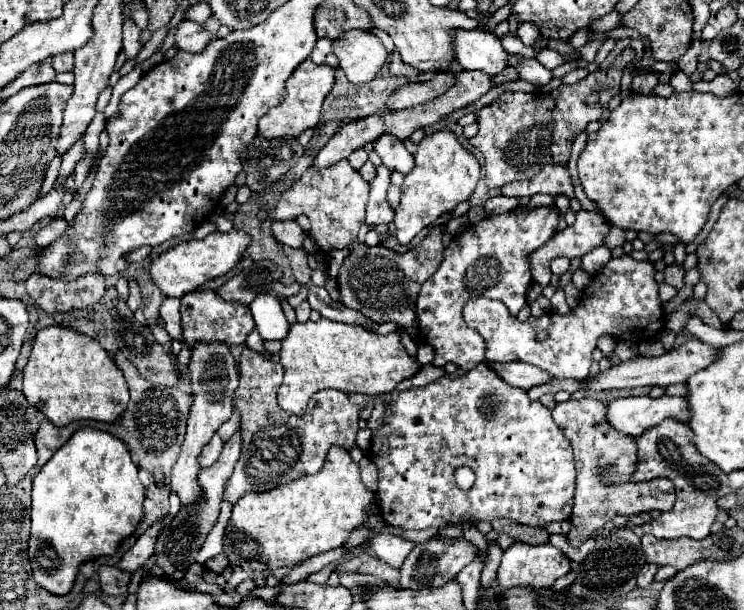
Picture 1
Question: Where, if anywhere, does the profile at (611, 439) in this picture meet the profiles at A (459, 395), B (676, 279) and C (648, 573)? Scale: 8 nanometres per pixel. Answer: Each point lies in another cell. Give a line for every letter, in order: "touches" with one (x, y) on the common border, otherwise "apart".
A: touches (573, 459)
B: apart
C: apart

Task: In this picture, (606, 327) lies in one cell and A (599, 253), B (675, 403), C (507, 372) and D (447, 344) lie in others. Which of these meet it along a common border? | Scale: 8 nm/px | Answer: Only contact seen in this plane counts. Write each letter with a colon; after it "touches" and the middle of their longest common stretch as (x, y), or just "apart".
A: touches (602, 268)
B: apart
C: touches (524, 363)
D: touches (473, 327)

